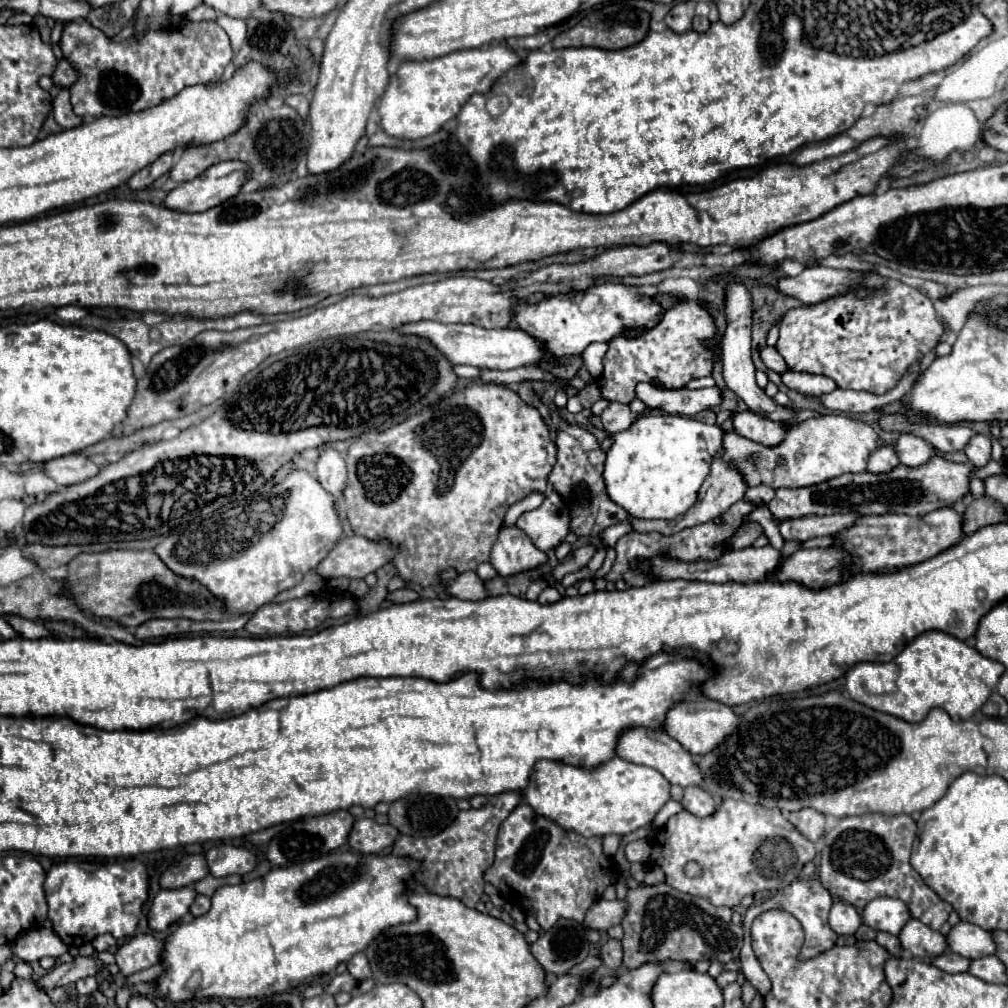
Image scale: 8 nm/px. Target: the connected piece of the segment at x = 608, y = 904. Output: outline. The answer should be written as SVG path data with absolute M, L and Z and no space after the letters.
M599 899L591 905L591 909L587 911L585 917L585 927L587 929L599 929L599 931L607 931L613 925L619 925L623 915L627 915L627 901L607 901L607 899Z

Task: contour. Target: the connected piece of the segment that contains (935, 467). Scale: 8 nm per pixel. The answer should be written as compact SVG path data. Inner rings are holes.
M935 455L917 469L899 465L883 475L873 475L869 471L857 475L847 473L827 483L819 483L815 487L777 489L775 499L769 501L769 509L777 521L791 517L807 517L807 515L833 515L847 511L855 511L859 515L899 513L899 515L923 517L943 507L955 507L969 493L971 477L979 477L981 481L985 481L991 475L1003 475L997 461L989 461L985 467L973 467L969 463L953 463Z

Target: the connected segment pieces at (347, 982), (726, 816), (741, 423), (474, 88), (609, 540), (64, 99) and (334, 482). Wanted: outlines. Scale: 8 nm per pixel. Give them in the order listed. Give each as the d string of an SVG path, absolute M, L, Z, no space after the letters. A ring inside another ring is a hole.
M349 973L335 975L335 977L329 981L329 985L327 985L327 993L331 993L331 995L335 995L335 993L339 993L339 991L351 993L351 989L353 989L355 985L357 985L357 979L353 979Z
M725 799L721 809L705 819L687 811L673 815L665 823L649 863L655 863L665 871L671 887L689 895L699 895L715 907L733 909L745 895L787 887L801 875L803 865L813 861L815 855L815 843L799 833L781 811L743 803L743 799ZM689 861L701 865L699 877L685 875L685 865Z
M751 411L733 415L733 427L741 437L747 437L765 447L775 447L785 439L785 429L769 419L763 419Z
M489 45L483 49L465 49L465 51L453 51L449 55L427 59L427 61L405 61L399 65L397 73L391 77L385 93L379 101L379 115L381 115L381 129L391 137L401 139L421 139L427 135L437 133L449 119L457 117L461 105L475 93L487 95L491 87L497 83L499 75L505 75L511 67L521 65L523 59L509 47L509 45Z
M617 523L615 527L607 527L607 531L603 531L603 535L599 537L599 541L601 541L601 545L603 545L605 549L609 549L609 547L613 547L623 535L627 535L627 533L631 533L631 531L633 531L631 523Z
M61 89L59 95L53 99L53 115L55 115L55 121L65 127L65 129L71 129L71 127L77 127L81 123L81 117L77 117L71 109L71 103L69 103L69 91L67 89Z
M325 447L317 461L317 479L327 493L335 497L335 505L339 509L339 501L343 497L343 487L347 483L347 467L339 451L333 447Z

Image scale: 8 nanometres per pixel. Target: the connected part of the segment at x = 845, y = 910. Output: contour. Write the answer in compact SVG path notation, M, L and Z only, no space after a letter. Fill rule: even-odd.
M835 901L829 913L829 925L837 935L853 935L861 925L861 917L849 903Z

